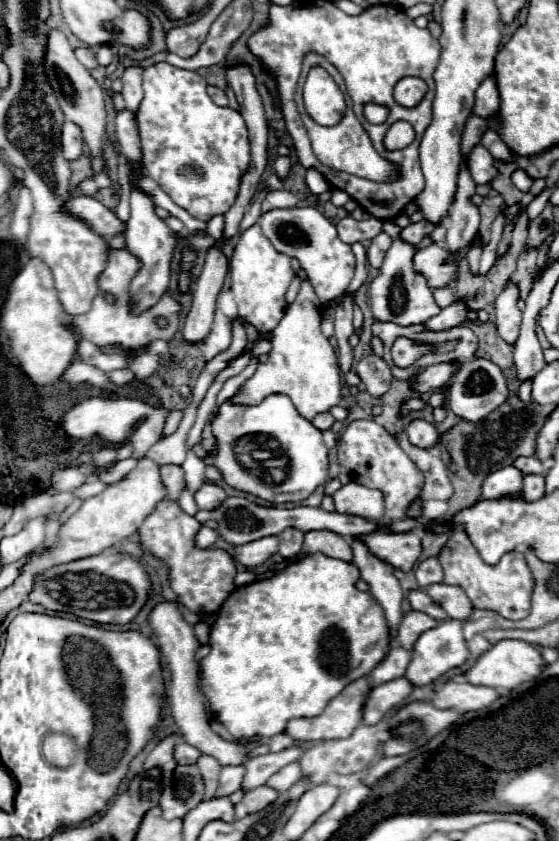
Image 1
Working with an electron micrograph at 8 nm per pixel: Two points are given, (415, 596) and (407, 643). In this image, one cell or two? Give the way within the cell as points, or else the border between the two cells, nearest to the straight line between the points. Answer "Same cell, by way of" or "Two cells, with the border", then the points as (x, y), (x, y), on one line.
Two cells, with the border (411, 610), (426, 613), (426, 615), (430, 615), (430, 617), (433, 617), (434, 619), (436, 619), (436, 621), (439, 622)

